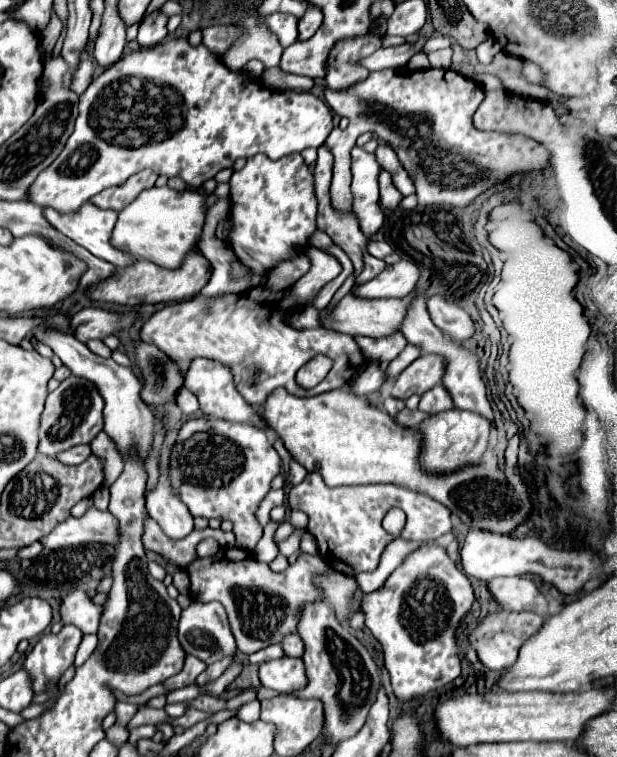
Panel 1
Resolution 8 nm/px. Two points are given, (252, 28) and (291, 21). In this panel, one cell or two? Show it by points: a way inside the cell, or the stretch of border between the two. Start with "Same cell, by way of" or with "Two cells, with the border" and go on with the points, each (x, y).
Two cells, with the border (259, 17), (260, 21), (265, 23), (278, 36), (279, 42), (281, 43), (281, 46), (284, 49)

